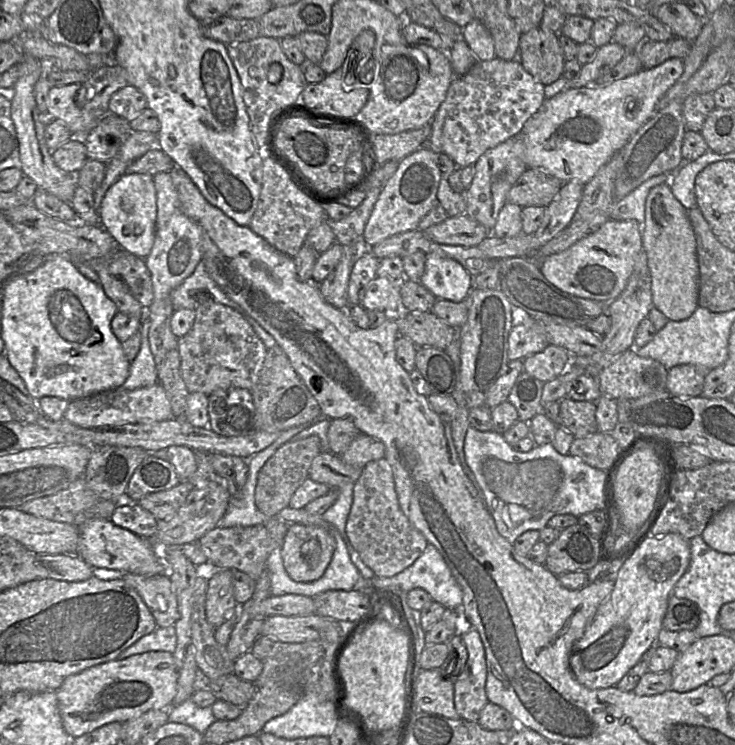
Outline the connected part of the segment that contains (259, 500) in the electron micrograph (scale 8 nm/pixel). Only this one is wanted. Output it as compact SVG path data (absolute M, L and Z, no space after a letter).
M318 436L289 441L279 447L265 462L258 473L255 488L255 503L257 508L268 517L275 517L282 509L289 506L294 492L309 477L313 459L322 451Z

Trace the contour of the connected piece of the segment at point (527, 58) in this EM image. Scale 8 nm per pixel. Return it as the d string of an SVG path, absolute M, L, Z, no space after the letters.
M537 27L520 37L520 51L524 69L544 86L563 77L566 61L558 33Z

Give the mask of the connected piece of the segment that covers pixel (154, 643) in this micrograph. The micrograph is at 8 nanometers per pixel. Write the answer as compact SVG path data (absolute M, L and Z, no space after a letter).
M174 625L157 627L153 632L141 637L133 645L124 650L118 659L126 659L136 654L149 651L166 651L173 653L177 645L177 636Z

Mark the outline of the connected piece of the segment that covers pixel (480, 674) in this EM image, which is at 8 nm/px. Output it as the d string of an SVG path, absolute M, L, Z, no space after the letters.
M471 628L462 638L468 650L468 660L455 685L454 703L459 717L477 722L480 712L489 702L486 694L487 663L485 648L478 631Z

